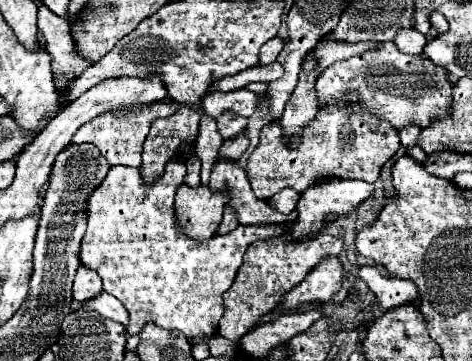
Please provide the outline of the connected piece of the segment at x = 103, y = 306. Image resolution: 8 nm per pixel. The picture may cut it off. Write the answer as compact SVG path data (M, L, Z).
M106 290L98 292L94 298L86 300L86 302L72 302L72 310L78 310L78 308L84 308L84 310L94 310L98 312L100 316L104 318L110 318L110 320L116 320L120 324L128 324L128 312L126 308L122 306L122 302L118 298L114 298L112 294L108 294Z

